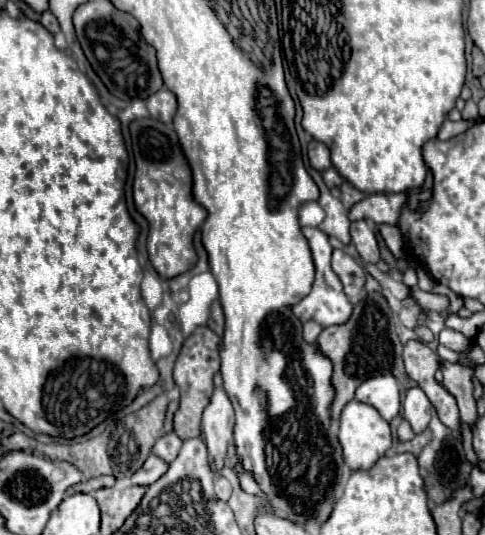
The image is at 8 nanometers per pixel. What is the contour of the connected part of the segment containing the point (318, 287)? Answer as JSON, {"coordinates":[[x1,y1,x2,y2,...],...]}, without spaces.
{"coordinates":[[301,228,301,234,305,236,305,240,309,242,311,246,311,254,313,254,313,262,315,262,315,282,313,282,313,288,311,292,295,306,291,306,291,312,305,324,309,320,317,322,321,328,329,328,329,326,341,326,349,320,351,312,353,312,353,304,351,300,345,296,343,292,343,286,341,286,341,280,337,278,337,274,331,270,331,244,329,244,329,238,323,230,319,228]]}

